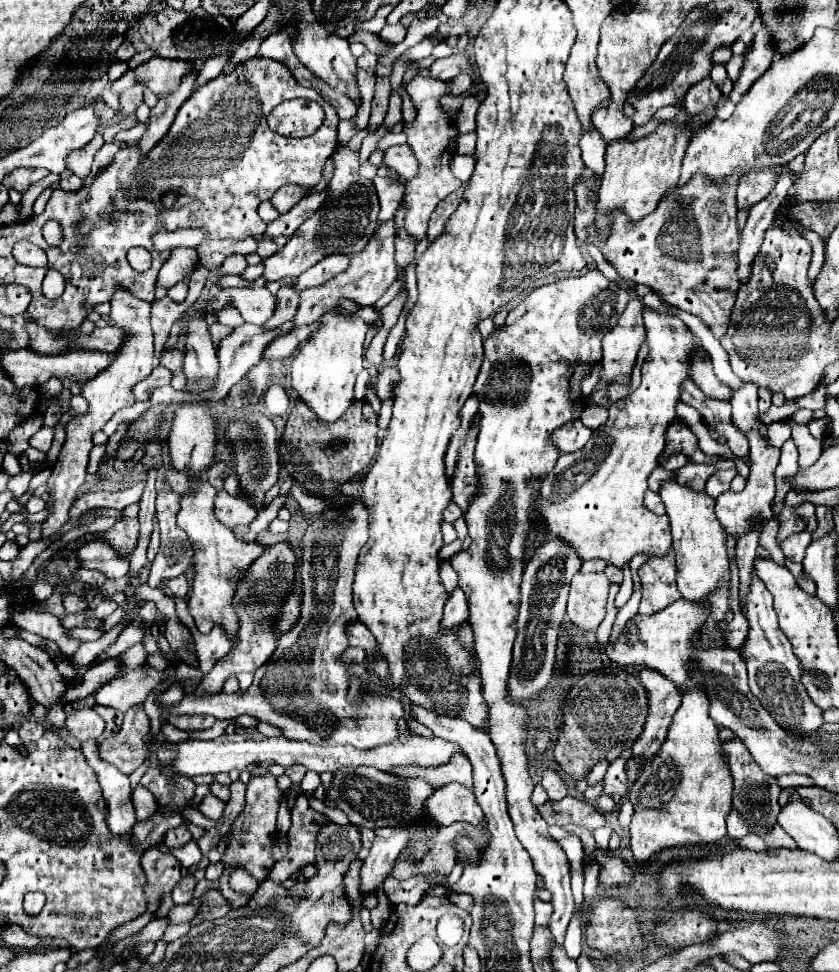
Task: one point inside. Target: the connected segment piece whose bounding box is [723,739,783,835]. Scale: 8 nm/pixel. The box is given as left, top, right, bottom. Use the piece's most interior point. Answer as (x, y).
(756, 796)

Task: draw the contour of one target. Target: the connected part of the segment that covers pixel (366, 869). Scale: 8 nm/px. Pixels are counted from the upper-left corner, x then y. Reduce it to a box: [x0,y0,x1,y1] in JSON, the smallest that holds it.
[361,829,411,895]

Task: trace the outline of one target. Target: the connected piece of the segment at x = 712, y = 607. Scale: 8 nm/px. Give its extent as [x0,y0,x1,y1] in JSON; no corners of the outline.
[659,481,731,649]

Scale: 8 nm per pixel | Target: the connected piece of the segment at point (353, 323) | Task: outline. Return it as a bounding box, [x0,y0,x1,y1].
[291,299,367,423]

